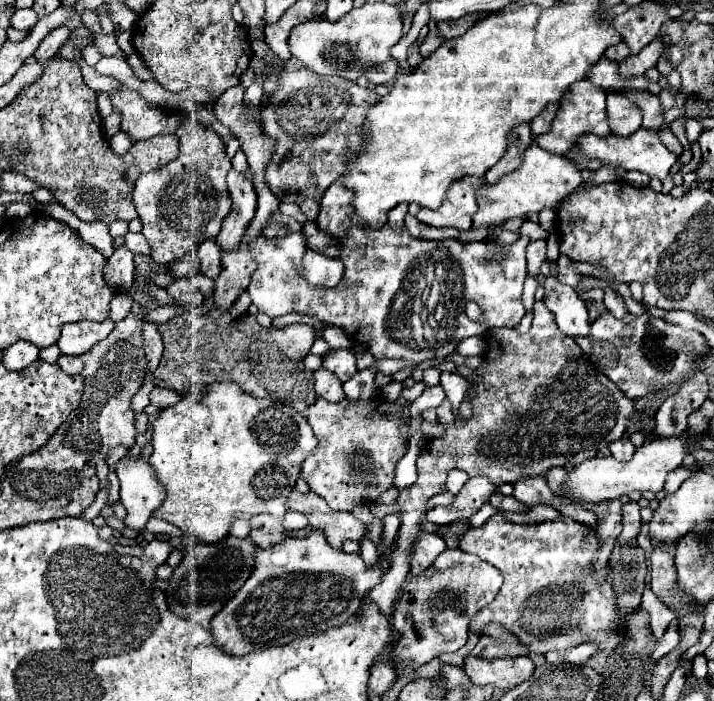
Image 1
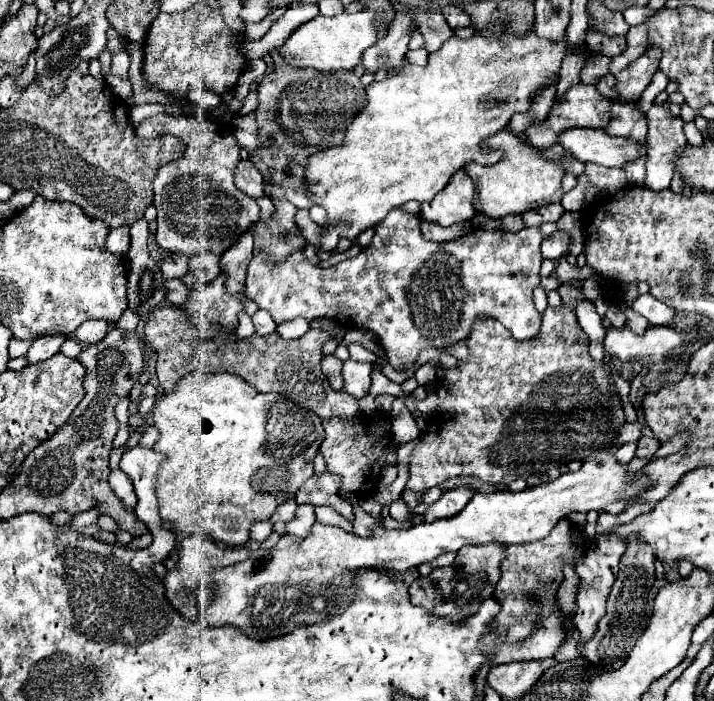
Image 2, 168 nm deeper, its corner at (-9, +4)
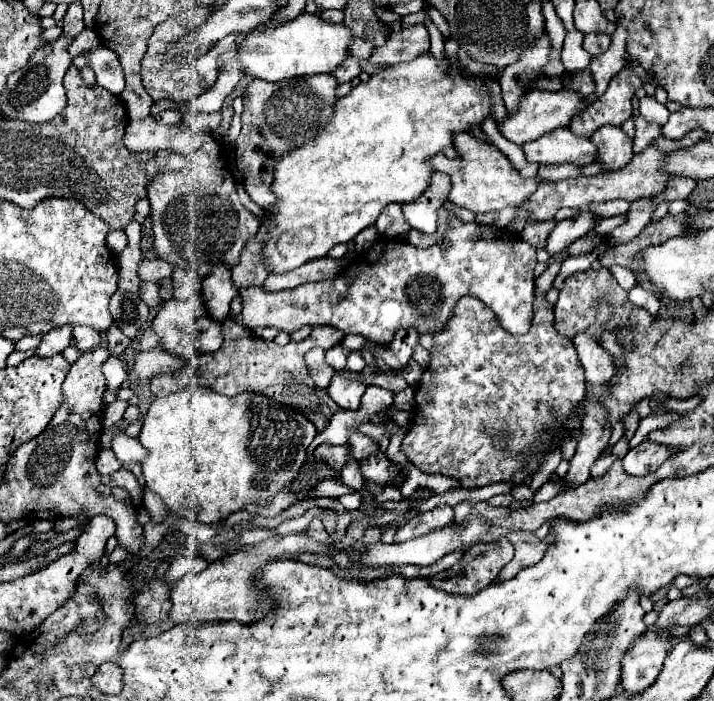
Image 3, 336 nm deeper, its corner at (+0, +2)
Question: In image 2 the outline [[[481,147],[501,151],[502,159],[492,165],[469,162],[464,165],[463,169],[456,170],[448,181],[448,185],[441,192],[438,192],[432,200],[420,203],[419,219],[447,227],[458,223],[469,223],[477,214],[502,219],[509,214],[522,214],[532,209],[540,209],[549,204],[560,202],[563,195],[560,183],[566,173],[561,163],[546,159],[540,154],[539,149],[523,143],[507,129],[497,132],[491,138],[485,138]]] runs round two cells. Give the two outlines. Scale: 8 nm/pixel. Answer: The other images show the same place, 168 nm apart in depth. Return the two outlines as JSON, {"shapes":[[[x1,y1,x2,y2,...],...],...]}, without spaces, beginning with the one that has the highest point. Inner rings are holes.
{"shapes":[[[507,129,497,132,491,138,485,138,481,147,501,151,503,157,492,165,469,162,463,167,474,181,473,205,478,214,502,219,509,214,522,214,560,202,563,195,560,183,566,173,561,163,546,159,539,149,523,143]],[[464,169,456,170,448,185,430,201,420,203,419,219,440,226,469,223,478,213,474,201,474,181]]]}

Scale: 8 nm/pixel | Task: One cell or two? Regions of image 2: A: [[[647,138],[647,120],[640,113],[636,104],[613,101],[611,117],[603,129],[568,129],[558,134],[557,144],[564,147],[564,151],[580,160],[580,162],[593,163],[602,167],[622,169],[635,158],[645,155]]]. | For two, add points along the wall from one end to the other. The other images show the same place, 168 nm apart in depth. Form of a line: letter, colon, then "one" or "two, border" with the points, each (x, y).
A: two, border (602, 129), (608, 134), (632, 138), (644, 145)

